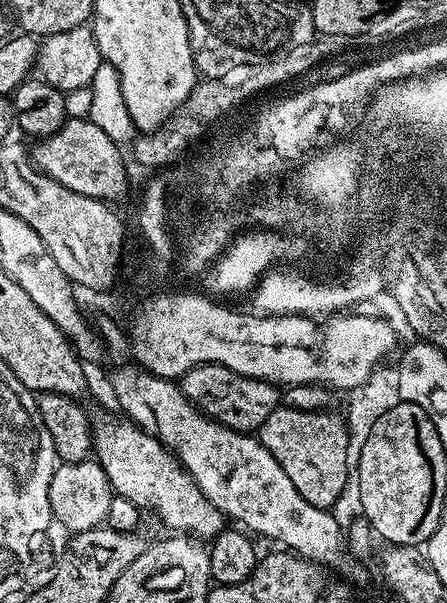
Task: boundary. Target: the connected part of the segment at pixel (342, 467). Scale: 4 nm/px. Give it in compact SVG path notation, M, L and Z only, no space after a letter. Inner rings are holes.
M282 404L270 413L268 420L264 420L264 424L256 431L258 441L264 448L268 448L272 452L272 456L276 456L280 468L284 468L284 472L288 472L288 480L292 480L296 492L300 492L300 496L304 496L304 500L308 500L308 504L321 510L334 508L338 497L346 490L346 481L349 478L351 481L352 478L352 469L348 466L349 428L347 419L341 413L340 415L330 413L329 409L297 410Z

